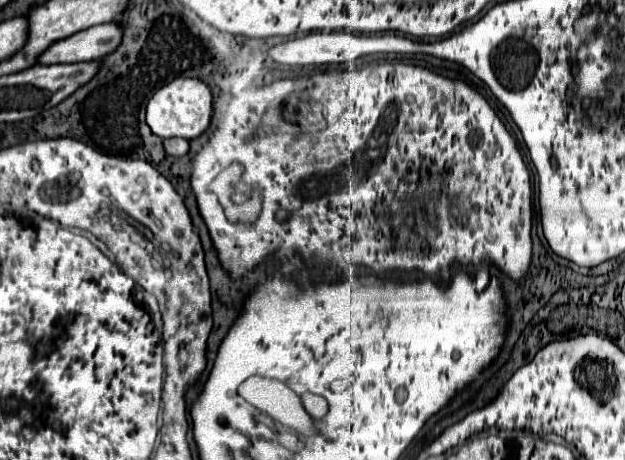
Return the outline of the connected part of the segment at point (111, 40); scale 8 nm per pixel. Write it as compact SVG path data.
M114 23L96 25L86 31L78 31L76 35L52 43L44 55L38 55L40 65L56 65L56 63L78 63L78 61L96 61L106 53L114 51L120 43L122 29Z

